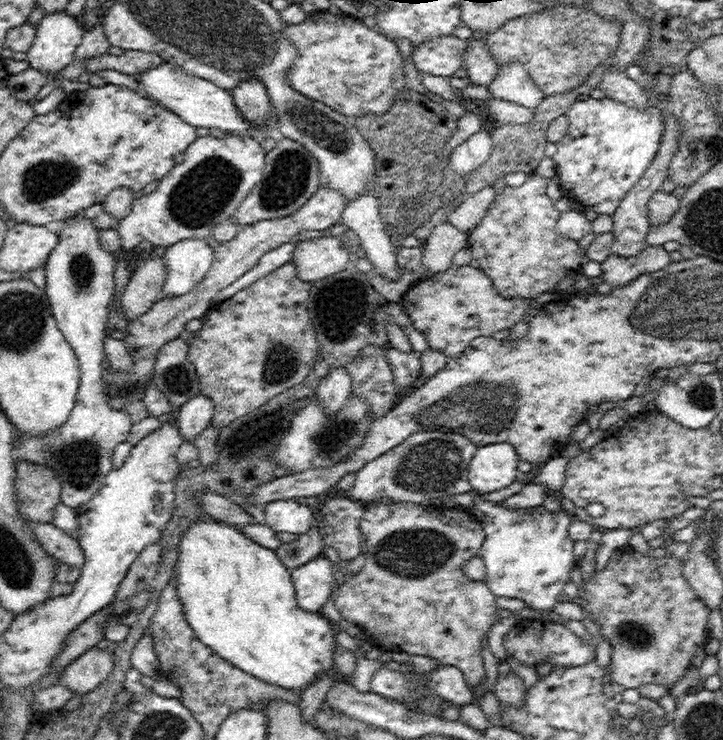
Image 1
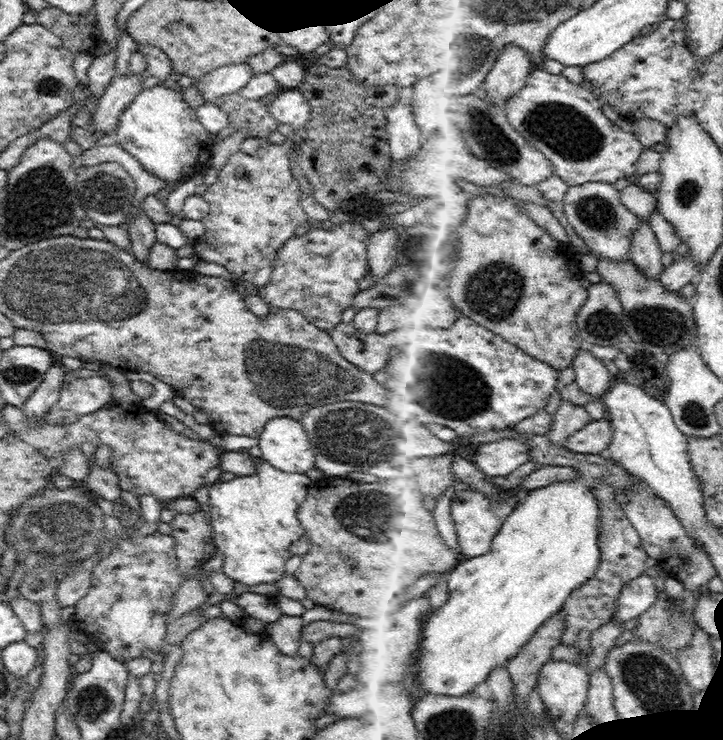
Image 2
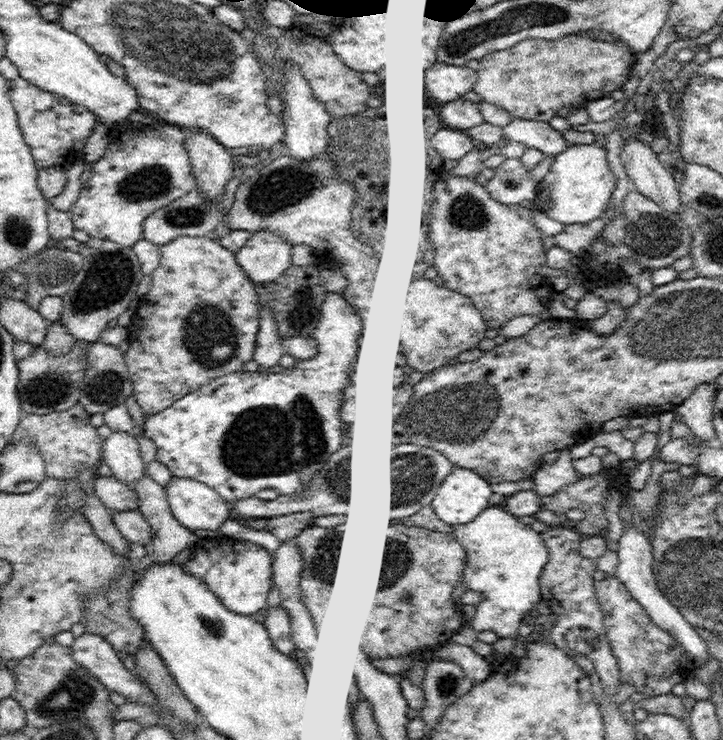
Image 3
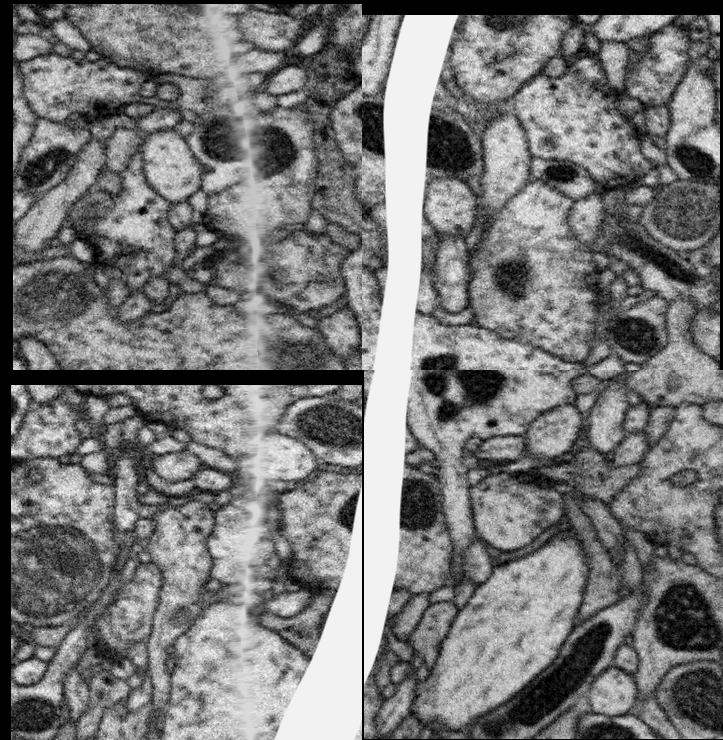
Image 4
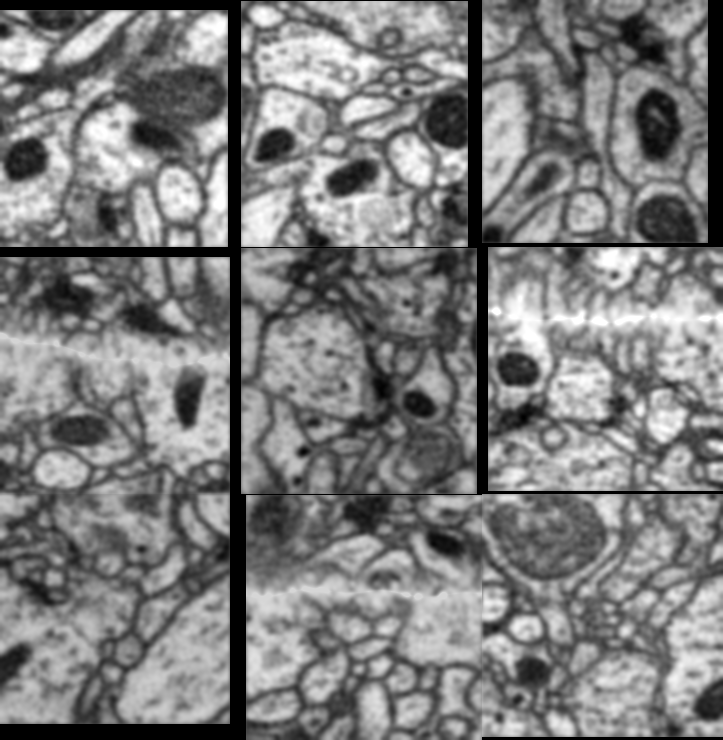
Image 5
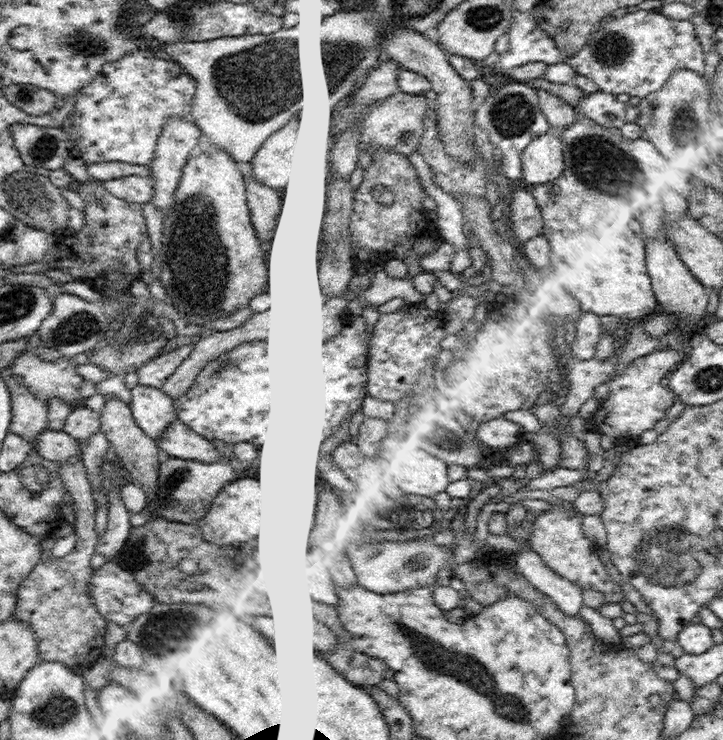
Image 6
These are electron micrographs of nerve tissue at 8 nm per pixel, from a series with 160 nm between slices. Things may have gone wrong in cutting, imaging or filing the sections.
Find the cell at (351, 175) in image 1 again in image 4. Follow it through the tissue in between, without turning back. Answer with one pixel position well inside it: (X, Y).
(508, 36)

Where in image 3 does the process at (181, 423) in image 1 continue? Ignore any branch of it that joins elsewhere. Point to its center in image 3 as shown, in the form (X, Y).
(120, 454)

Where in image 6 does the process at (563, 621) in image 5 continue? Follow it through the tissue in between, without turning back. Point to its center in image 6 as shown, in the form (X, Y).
(674, 511)

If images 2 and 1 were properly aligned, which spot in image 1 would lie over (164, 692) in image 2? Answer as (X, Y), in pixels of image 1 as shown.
(626, 714)

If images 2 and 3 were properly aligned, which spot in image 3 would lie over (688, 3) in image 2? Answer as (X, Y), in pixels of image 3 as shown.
(6, 61)

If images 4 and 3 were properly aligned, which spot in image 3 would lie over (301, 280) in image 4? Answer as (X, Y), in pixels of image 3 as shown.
(435, 337)

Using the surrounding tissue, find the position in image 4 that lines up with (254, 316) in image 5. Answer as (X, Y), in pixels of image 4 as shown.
(515, 73)

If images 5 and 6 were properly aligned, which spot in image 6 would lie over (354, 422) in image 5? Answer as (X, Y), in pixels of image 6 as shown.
(106, 167)

